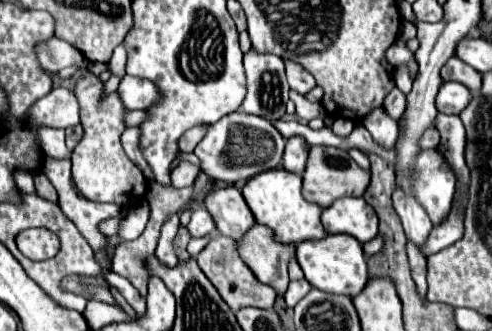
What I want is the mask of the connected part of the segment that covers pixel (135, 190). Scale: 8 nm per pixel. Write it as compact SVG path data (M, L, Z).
M95 75L81 77L75 85L75 97L81 105L81 125L83 125L85 137L73 149L73 157L71 157L73 179L77 187L83 191L83 195L91 201L131 207L145 195L147 181L143 173L135 167L135 163L125 155L119 141L121 133L125 131L123 113L127 109L121 105L121 99L117 97L117 93L111 93L103 101L99 101L101 93L103 93L103 83Z

